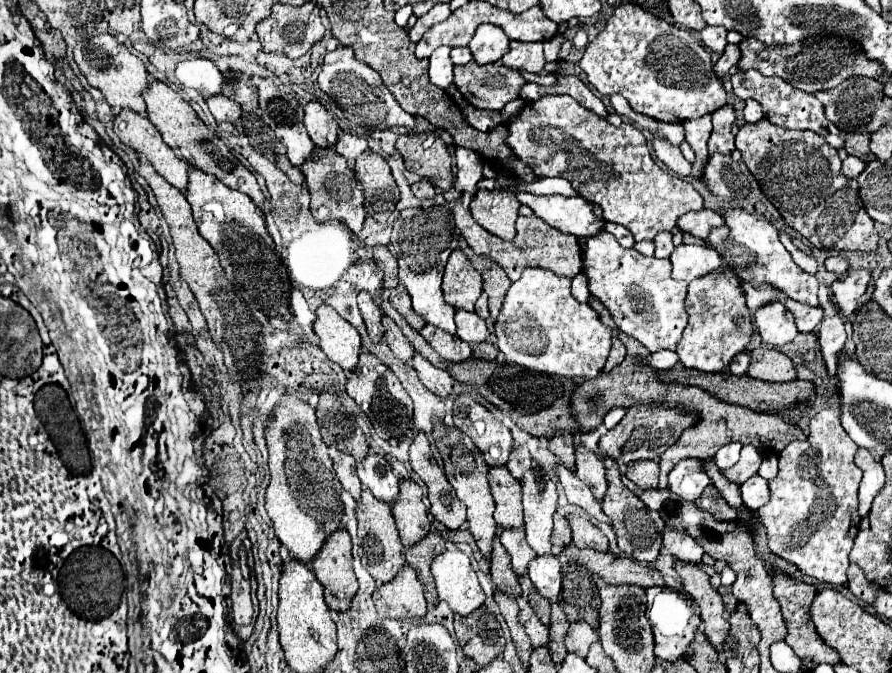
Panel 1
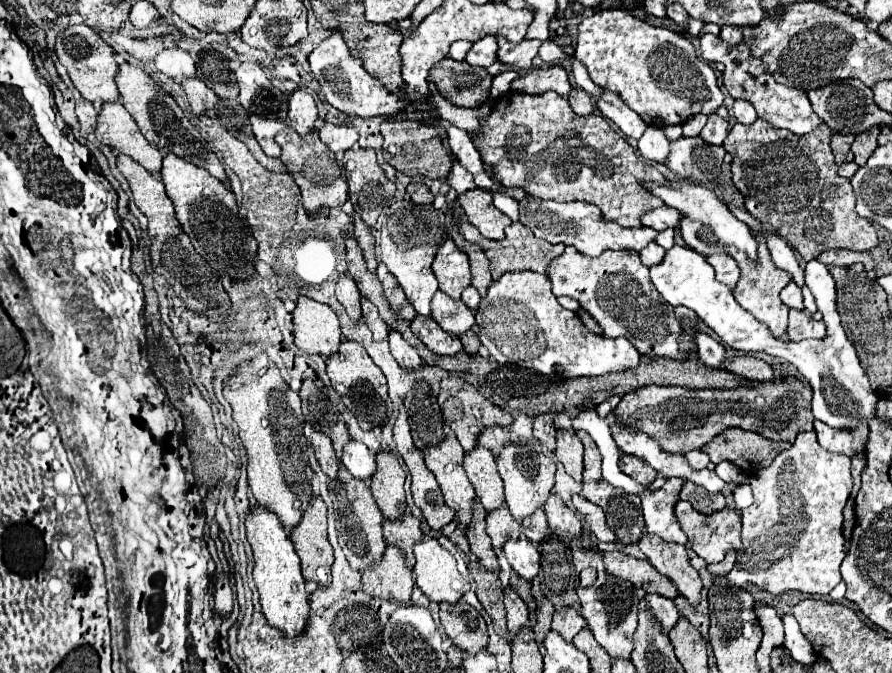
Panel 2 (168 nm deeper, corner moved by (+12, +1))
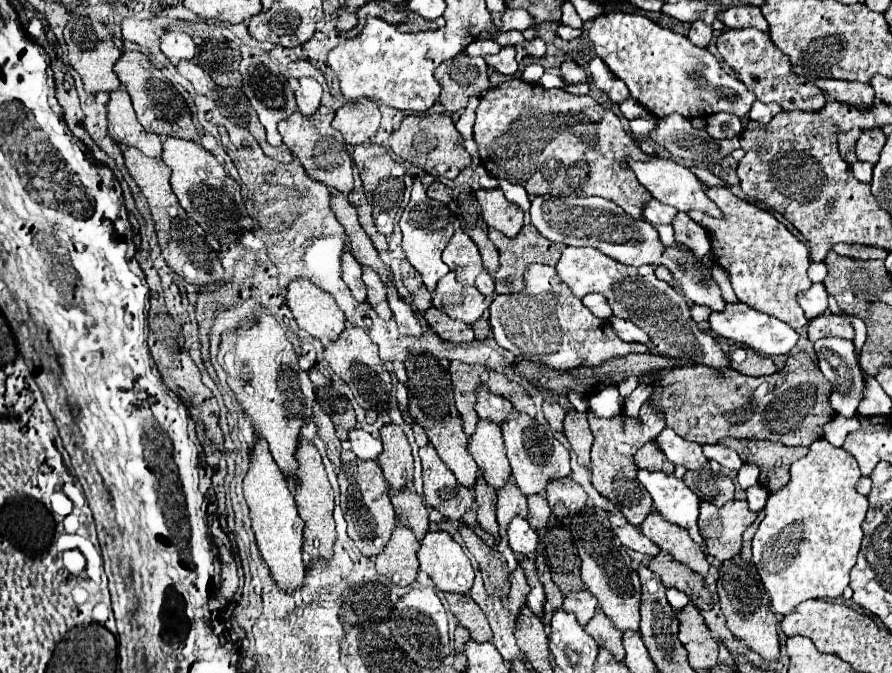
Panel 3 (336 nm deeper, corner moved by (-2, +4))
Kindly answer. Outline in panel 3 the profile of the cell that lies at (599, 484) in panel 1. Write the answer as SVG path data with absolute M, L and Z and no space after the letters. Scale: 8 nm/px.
M569 412L565 418L565 430L573 452L577 454L577 460L581 466L589 466L589 450L593 444L593 434L589 430L587 414L585 412Z

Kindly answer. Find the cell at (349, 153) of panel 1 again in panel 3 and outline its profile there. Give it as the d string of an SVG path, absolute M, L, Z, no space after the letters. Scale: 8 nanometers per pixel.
M375 102L345 104L335 112L333 128L337 128L347 144L367 144L379 128L379 106Z

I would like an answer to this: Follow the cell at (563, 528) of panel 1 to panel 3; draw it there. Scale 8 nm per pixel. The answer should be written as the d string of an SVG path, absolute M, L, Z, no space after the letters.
M529 496L529 524L535 530L541 530L549 524L549 516L551 516L551 508L547 504L547 500L543 496Z

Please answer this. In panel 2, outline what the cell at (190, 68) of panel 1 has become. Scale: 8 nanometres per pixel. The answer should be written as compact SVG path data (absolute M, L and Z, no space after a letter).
M177 47L159 51L155 55L155 67L175 81L183 81L185 77L191 77L195 73L193 57L187 51Z

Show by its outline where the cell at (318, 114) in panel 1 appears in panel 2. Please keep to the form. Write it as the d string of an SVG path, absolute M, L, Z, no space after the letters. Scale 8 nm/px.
M297 89L289 95L289 125L299 133L307 135L313 131L313 123L317 119L317 107L309 93Z

